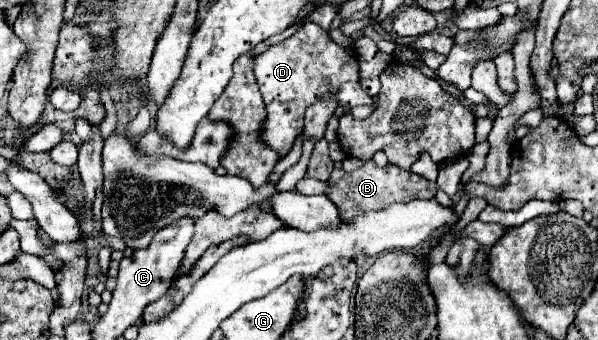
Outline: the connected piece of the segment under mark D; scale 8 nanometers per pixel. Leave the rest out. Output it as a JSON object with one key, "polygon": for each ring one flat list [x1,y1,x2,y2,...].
{"polygon":[[304,22,294,36,260,52,254,58,254,76,268,112,260,138,282,158,292,150,304,128,306,108,318,98,336,96,336,102,342,108,354,108,360,104,372,106,374,102,372,96,360,86,356,50,338,46,328,32,314,22]]}

